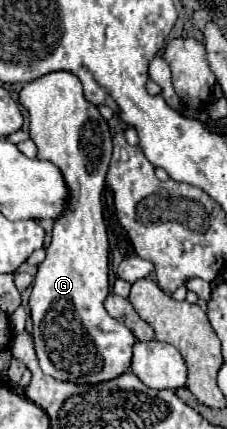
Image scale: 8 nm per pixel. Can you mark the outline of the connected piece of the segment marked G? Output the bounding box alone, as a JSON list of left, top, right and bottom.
[20,72,134,384]

